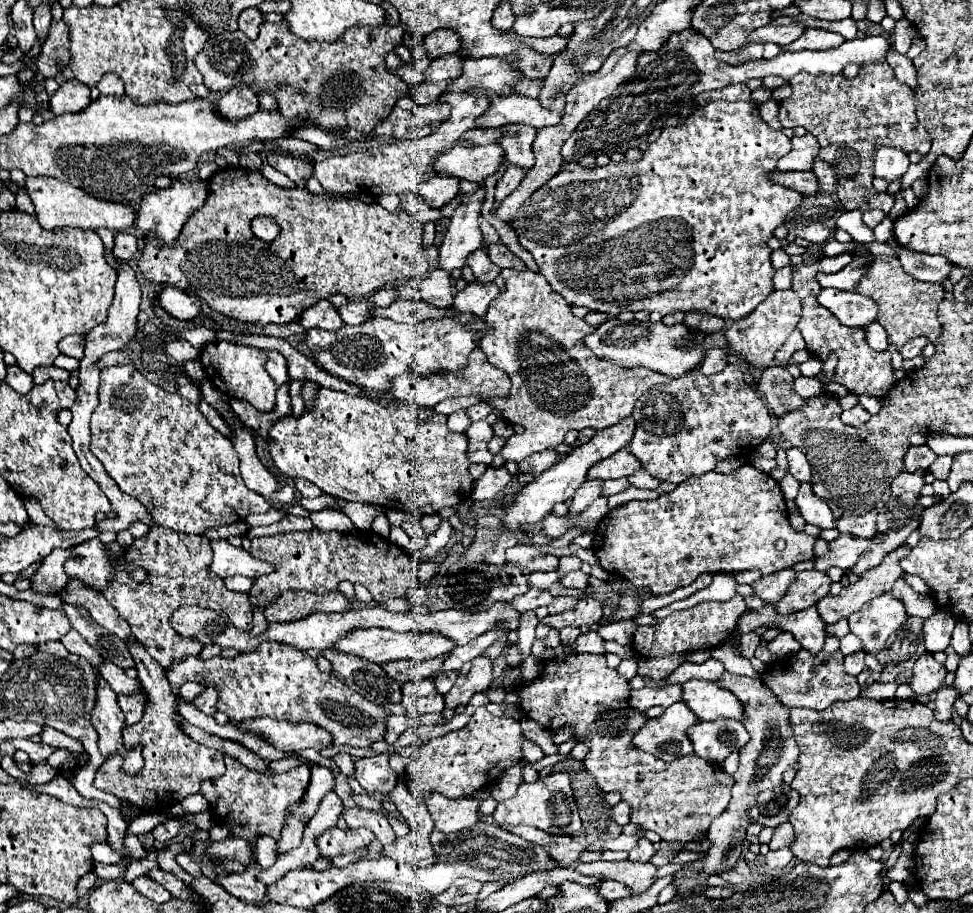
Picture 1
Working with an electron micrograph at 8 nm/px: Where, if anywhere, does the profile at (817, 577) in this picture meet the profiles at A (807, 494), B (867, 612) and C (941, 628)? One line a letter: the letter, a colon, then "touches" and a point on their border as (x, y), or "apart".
A: apart
B: apart
C: apart

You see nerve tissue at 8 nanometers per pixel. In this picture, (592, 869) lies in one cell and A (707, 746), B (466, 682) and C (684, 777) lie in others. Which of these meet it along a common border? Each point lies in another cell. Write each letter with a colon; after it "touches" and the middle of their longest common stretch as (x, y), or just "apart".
A: apart
B: apart
C: apart

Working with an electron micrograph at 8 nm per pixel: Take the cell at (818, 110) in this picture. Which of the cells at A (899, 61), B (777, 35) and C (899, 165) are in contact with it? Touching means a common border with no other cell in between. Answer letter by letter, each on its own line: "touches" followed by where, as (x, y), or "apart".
A: touches (895, 76)
B: apart
C: touches (884, 145)

